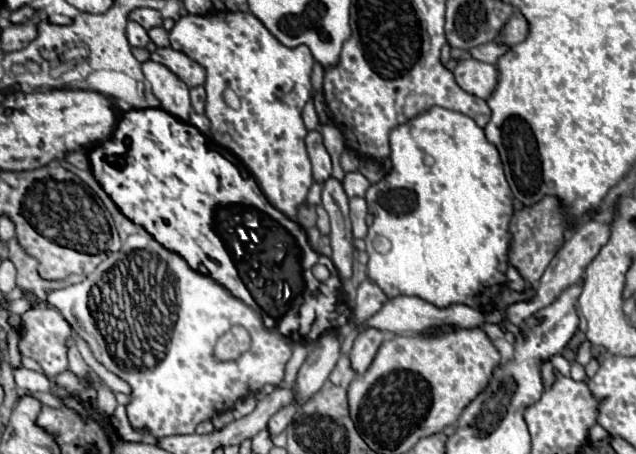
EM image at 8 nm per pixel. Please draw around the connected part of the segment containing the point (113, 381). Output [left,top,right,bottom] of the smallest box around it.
[71,327,131,395]

